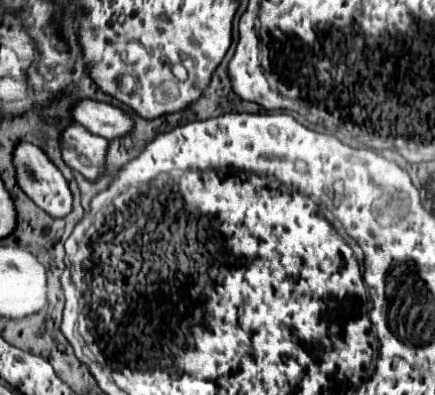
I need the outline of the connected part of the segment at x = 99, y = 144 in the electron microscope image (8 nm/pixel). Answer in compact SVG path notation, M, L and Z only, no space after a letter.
M70 125L62 135L62 157L66 165L90 181L98 181L106 173L106 153L110 141L92 135L82 125Z

